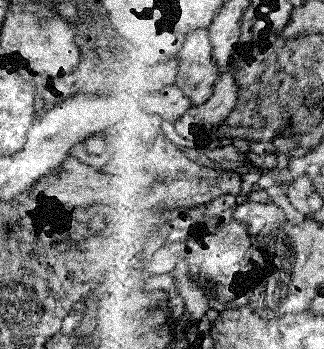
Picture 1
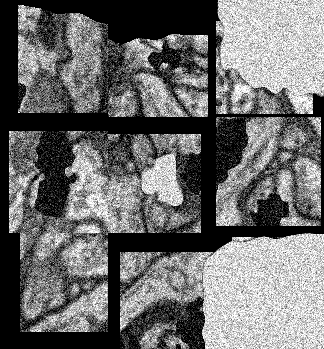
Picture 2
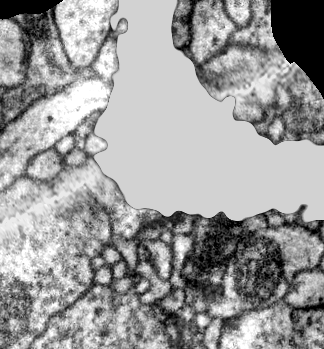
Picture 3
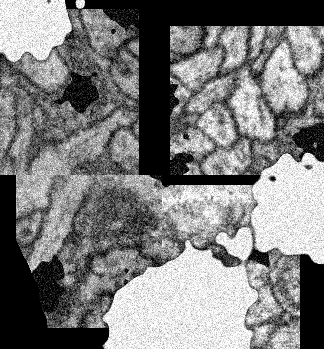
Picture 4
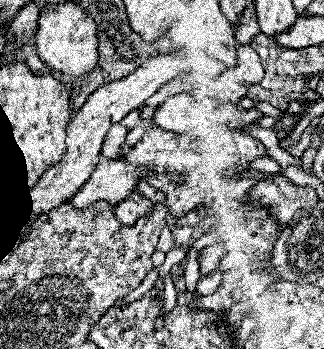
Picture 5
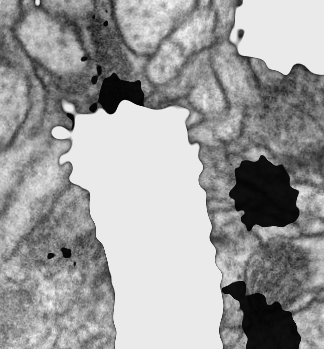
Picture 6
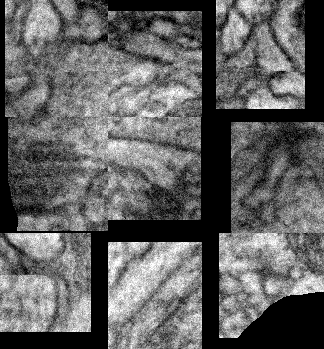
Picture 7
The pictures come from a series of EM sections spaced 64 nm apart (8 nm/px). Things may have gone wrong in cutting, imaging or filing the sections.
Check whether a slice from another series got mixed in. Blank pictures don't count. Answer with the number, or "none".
2

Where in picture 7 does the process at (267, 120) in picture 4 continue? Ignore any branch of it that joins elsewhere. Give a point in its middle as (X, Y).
(285, 27)

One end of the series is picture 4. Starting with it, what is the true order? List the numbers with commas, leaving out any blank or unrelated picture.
4, 6, 7, 1, 5, 3

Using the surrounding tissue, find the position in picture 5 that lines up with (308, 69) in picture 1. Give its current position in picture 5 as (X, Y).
(320, 67)

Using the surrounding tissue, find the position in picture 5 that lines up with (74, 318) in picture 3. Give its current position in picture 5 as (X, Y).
(134, 308)

